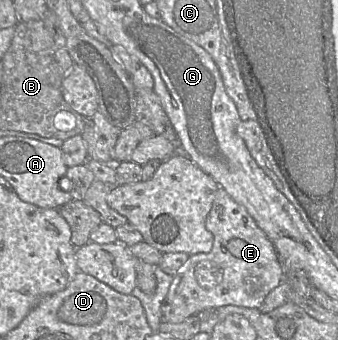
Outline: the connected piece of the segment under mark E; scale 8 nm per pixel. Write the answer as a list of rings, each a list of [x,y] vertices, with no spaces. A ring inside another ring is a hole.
[[[222,188],[216,192],[205,226],[213,234],[212,249],[208,253],[190,255],[187,262],[173,276],[161,306],[162,322],[181,323],[192,315],[226,305],[258,309],[265,297],[284,281],[284,269],[272,242],[257,226],[245,207],[234,201]]]

